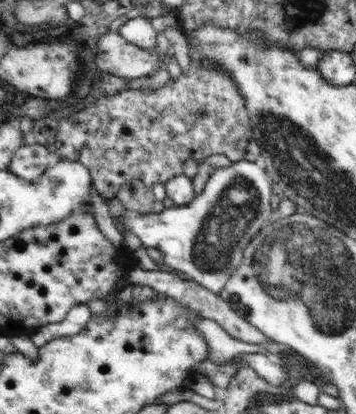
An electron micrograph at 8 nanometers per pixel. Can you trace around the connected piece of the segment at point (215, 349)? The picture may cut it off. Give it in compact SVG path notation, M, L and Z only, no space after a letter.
M197 315L195 327L201 331L204 339L209 343L209 360L215 362L218 366L225 366L226 362L241 354L259 353L278 362L282 359L280 356L272 356L263 344L249 344L237 338L231 337L217 322L209 318Z

